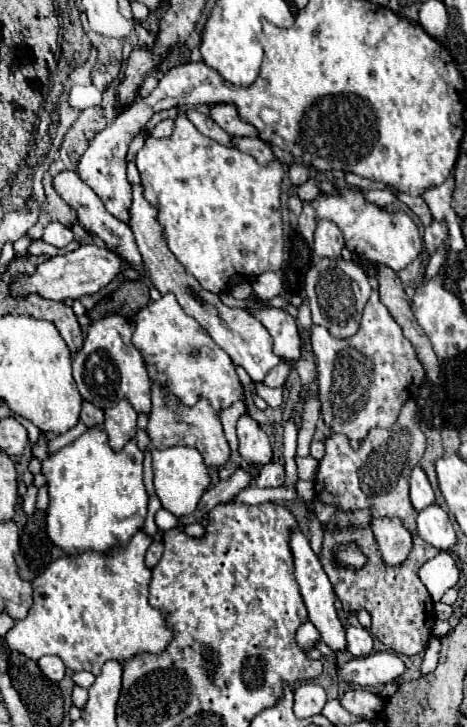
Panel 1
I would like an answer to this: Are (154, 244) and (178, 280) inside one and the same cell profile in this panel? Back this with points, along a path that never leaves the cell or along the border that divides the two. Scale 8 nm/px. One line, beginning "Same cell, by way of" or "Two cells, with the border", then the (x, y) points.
Same cell, by way of (166, 260)

